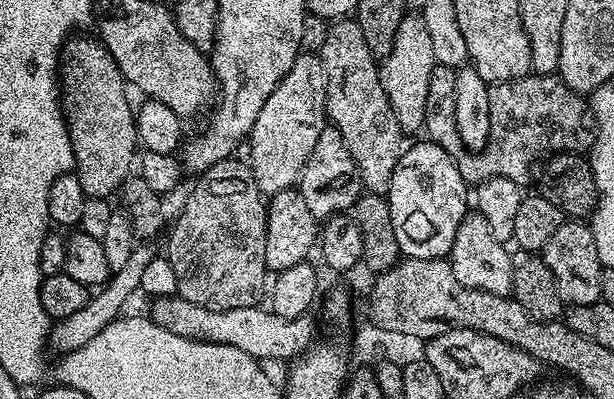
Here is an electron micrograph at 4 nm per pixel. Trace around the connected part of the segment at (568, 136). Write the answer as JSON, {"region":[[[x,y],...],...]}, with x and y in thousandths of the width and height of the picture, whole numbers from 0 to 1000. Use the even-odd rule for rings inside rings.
{"region":[[[858,185],[853,195],[840,195],[836,206],[809,206],[796,213],[798,241],[798,341],[788,378],[780,378],[779,406],[788,406],[788,436],[793,446],[822,446],[837,451],[837,461],[850,464],[858,444],[858,421],[879,396],[879,386],[893,386],[893,376],[912,376],[923,368],[932,381],[963,378],[967,353],[967,298],[959,266],[946,238],[932,228],[906,185]]]}

